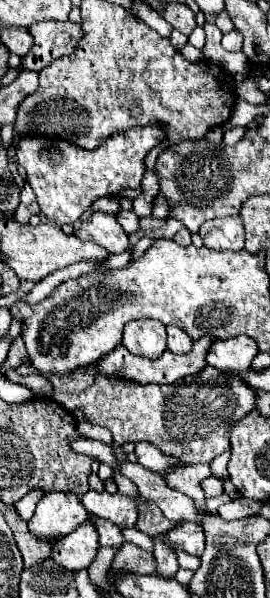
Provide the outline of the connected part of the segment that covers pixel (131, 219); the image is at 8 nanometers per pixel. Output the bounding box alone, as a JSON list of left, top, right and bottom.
[116,212,138,234]

